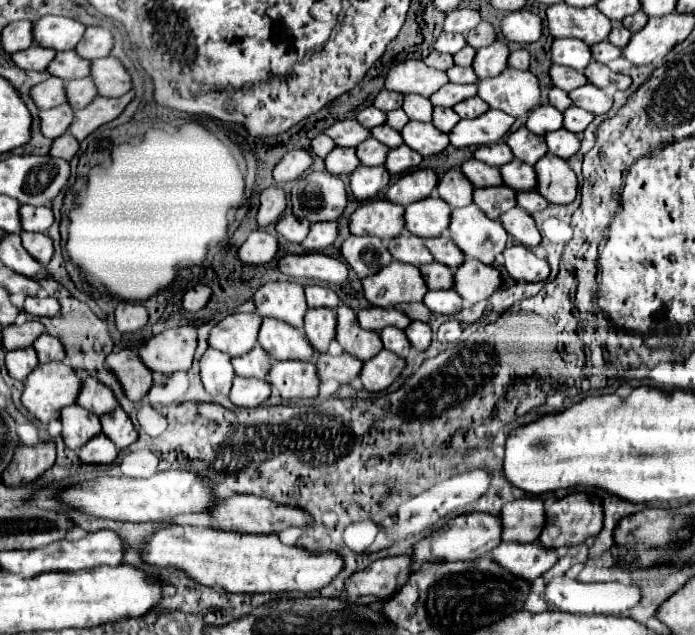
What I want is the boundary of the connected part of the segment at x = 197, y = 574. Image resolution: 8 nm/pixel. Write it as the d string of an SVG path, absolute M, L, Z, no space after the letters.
M173 524L153 534L151 542L141 548L143 558L153 566L175 566L185 570L193 580L225 588L227 592L261 594L261 592L317 592L329 586L345 568L341 554L313 552L297 544L283 544L277 534L231 534L223 530Z

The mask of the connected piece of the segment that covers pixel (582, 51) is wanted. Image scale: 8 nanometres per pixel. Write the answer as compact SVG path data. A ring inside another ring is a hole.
M563 38L555 40L551 48L551 60L561 66L569 66L573 70L585 70L593 60L591 46L577 38Z

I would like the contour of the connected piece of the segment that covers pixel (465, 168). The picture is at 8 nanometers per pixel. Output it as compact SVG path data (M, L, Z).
M467 160L461 166L461 172L469 178L469 182L473 186L497 186L497 184L503 184L499 168L489 166L489 164L481 162L481 160Z

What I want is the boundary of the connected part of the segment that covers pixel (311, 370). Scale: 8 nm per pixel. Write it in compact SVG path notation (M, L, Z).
M275 362L269 372L269 382L283 400L315 398L319 394L319 376L311 362Z

